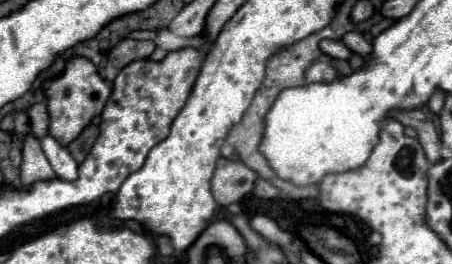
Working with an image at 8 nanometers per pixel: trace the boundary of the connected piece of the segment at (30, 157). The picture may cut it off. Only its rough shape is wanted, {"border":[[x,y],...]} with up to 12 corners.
{"border":[[24,140],[20,176],[24,186],[54,178],[40,142]]}

